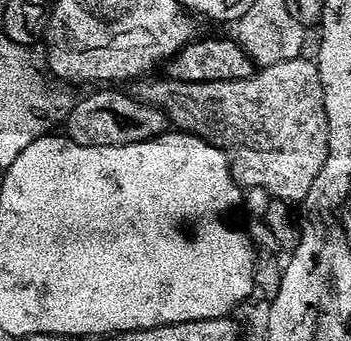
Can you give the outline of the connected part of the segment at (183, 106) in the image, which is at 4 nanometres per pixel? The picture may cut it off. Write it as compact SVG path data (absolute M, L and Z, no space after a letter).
M305 58L278 61L248 79L233 81L198 83L147 77L136 82L133 91L144 103L162 107L172 128L188 131L225 151L233 181L240 188L260 187L268 191L268 196L298 205L327 156L327 118L319 64L314 58Z

